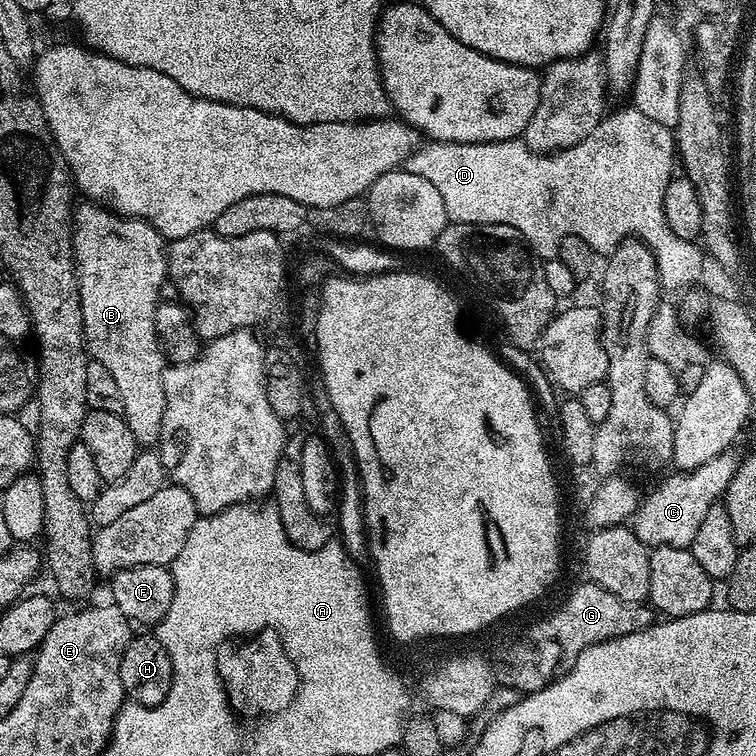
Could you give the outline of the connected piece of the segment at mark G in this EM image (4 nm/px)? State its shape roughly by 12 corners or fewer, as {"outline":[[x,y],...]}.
{"outline":[[583,582],[545,619],[577,656],[654,623],[647,603]]}

